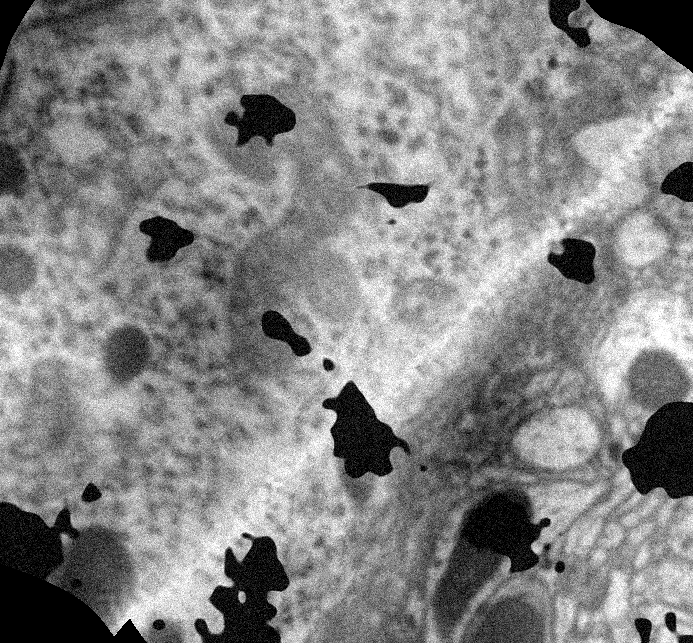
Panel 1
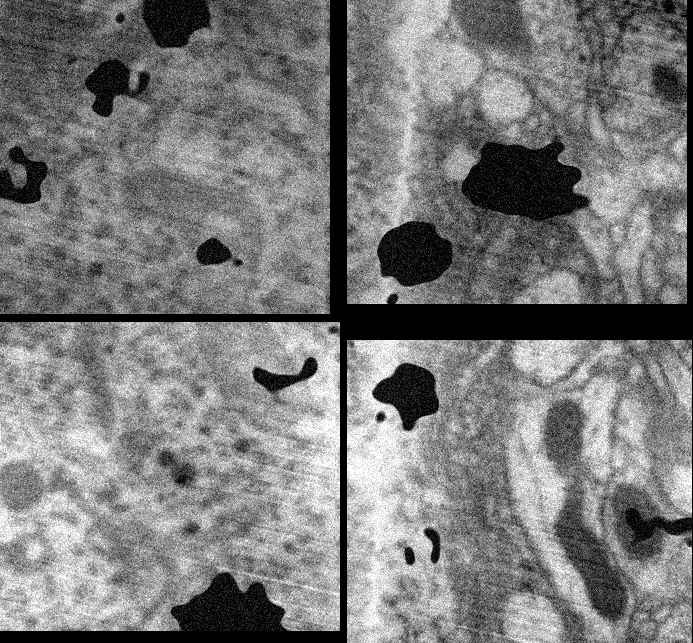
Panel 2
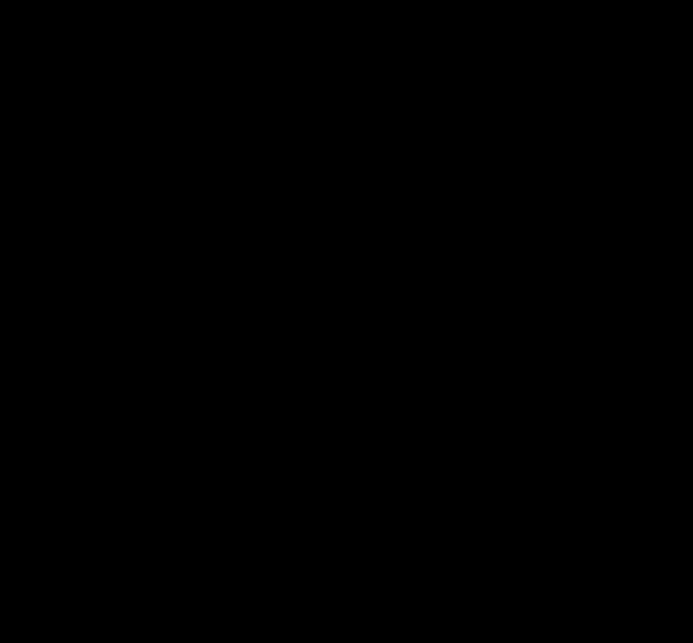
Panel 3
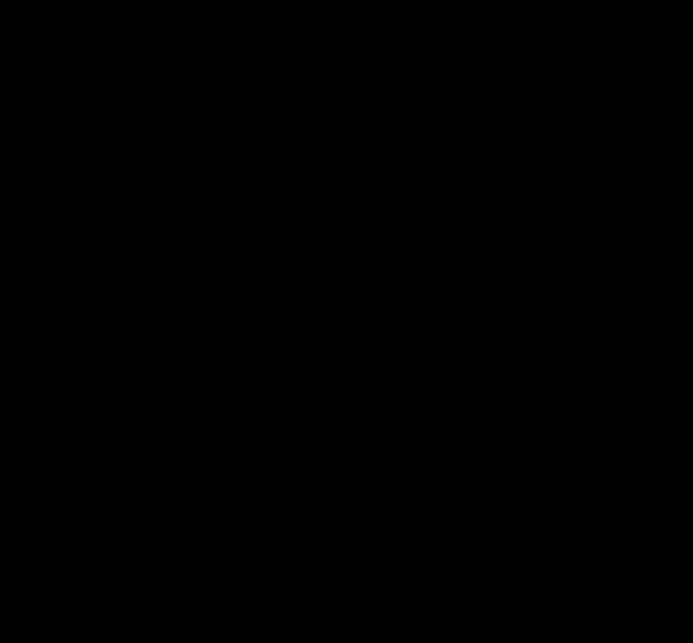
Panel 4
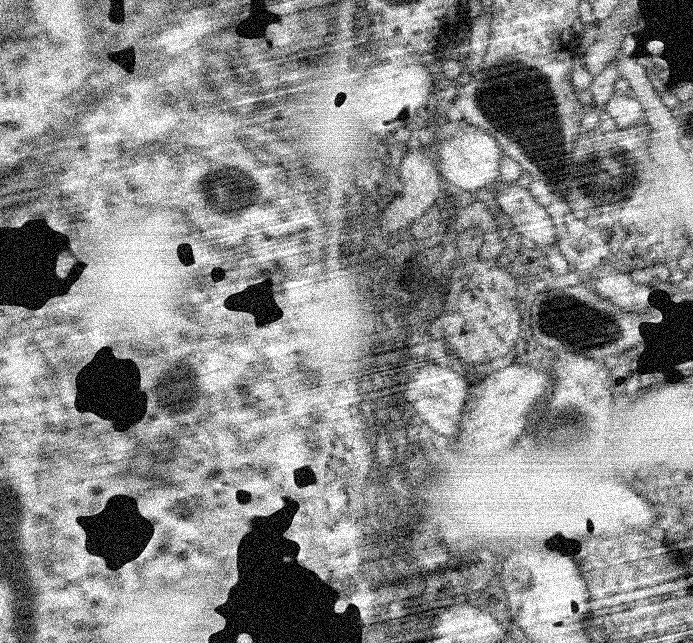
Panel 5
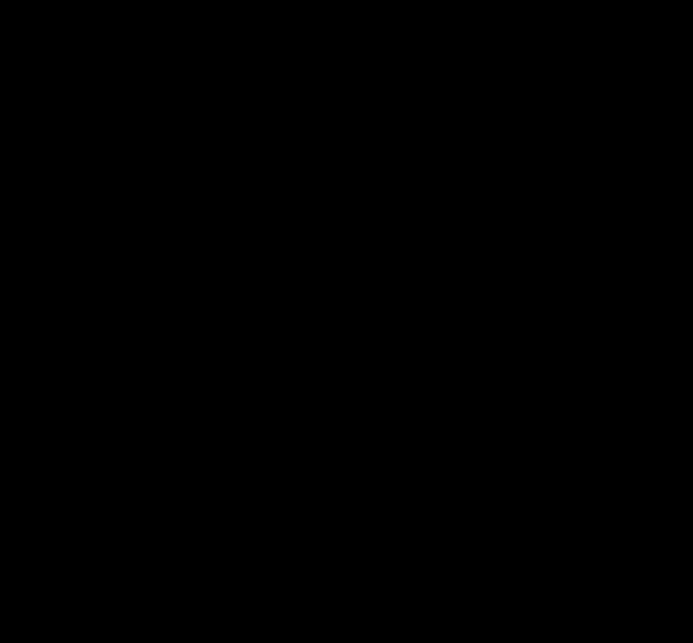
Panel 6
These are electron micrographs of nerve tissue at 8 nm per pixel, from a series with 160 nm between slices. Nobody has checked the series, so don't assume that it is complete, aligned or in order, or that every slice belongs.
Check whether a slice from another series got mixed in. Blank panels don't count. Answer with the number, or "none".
none

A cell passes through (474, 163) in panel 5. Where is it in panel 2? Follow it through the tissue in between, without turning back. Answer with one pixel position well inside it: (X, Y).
(503, 99)

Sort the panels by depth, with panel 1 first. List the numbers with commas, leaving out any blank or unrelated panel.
1, 2, 5

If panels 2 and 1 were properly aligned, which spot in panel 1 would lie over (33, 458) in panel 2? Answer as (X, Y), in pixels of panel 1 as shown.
(32, 262)

